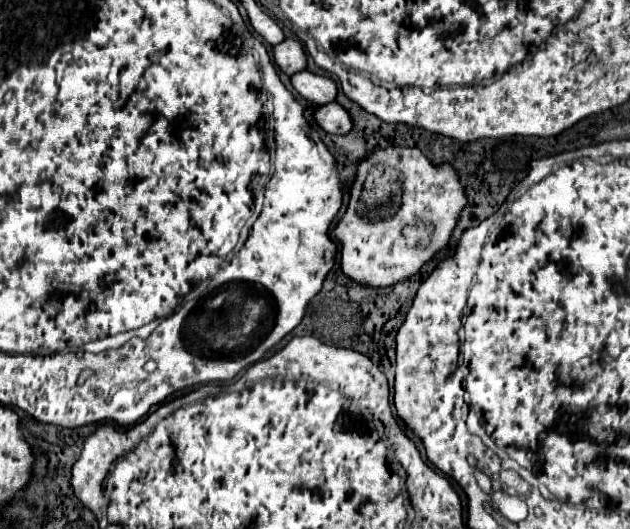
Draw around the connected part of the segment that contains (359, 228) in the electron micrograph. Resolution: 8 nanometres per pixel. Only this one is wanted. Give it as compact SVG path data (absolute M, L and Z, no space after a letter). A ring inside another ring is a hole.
M393 145L385 149L374 148L373 156L359 164L359 176L350 188L350 200L345 216L341 218L337 228L329 232L333 240L341 242L343 272L351 280L373 288L385 288L417 274L423 264L427 264L441 248L447 246L449 236L457 224L457 216L461 214L461 208L465 208L465 204L465 192L453 166L433 166L416 146ZM373 162L391 164L399 170L401 176L401 190L391 190L389 200L383 200L379 204L369 204L371 180L367 179L367 172L372 168ZM361 203L362 213L358 211ZM392 215L393 220L379 222L385 218L390 219Z

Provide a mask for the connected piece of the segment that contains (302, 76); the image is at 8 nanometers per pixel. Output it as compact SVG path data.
M303 70L299 74L295 74L291 78L293 82L293 88L309 102L315 102L319 106L323 104L329 104L335 100L337 96L337 86L331 78L327 76L319 76L319 74L313 74L309 70Z

